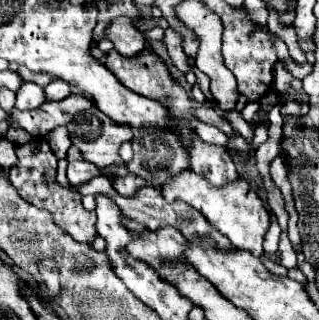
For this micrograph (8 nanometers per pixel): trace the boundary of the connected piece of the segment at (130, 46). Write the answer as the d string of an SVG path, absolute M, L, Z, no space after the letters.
M125 16L115 18L107 28L105 36L115 44L115 50L119 50L119 54L123 54L125 58L133 58L135 54L141 54L143 50L147 50L145 34L135 30L131 20Z

